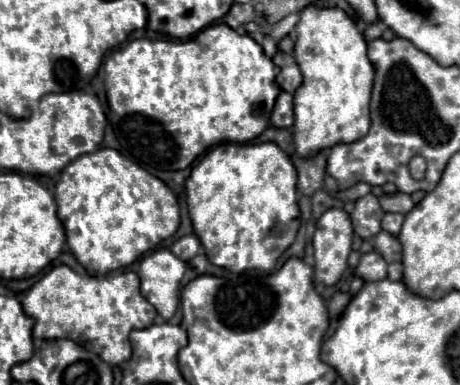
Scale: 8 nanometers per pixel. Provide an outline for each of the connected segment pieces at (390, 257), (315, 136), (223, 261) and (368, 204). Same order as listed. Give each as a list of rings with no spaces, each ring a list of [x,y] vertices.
[[[379,232],[375,236],[375,252],[379,252],[387,262],[397,262],[401,258],[401,244],[389,232]]]
[[[307,6],[297,22],[295,60],[303,74],[303,84],[295,92],[293,144],[301,158],[311,158],[335,144],[361,140],[369,130],[369,100],[373,68],[367,60],[367,40],[341,8]]]
[[[273,142],[263,144],[219,144],[211,148],[195,166],[185,182],[189,216],[193,212],[193,228],[201,240],[207,258],[231,272],[245,270],[271,270],[277,258],[293,244],[299,230],[297,206],[297,172],[289,156]]]
[[[367,194],[355,202],[355,210],[351,214],[355,234],[359,234],[363,240],[373,238],[381,230],[381,218],[383,218],[383,208],[379,206],[377,196]]]

